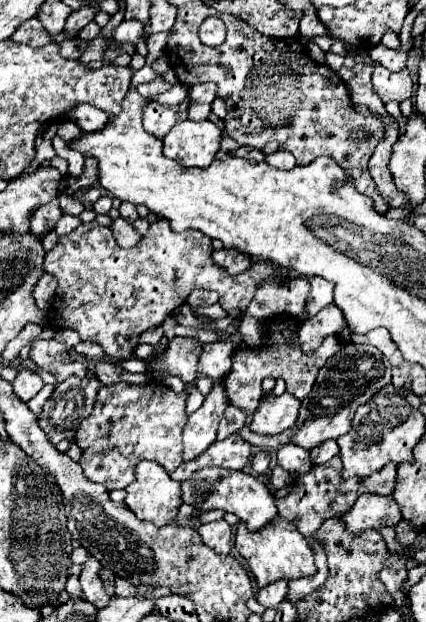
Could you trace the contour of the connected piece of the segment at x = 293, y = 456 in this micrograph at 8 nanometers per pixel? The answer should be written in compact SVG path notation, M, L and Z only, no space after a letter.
M283 445L277 453L277 463L291 475L303 475L313 467L309 451L297 445Z

